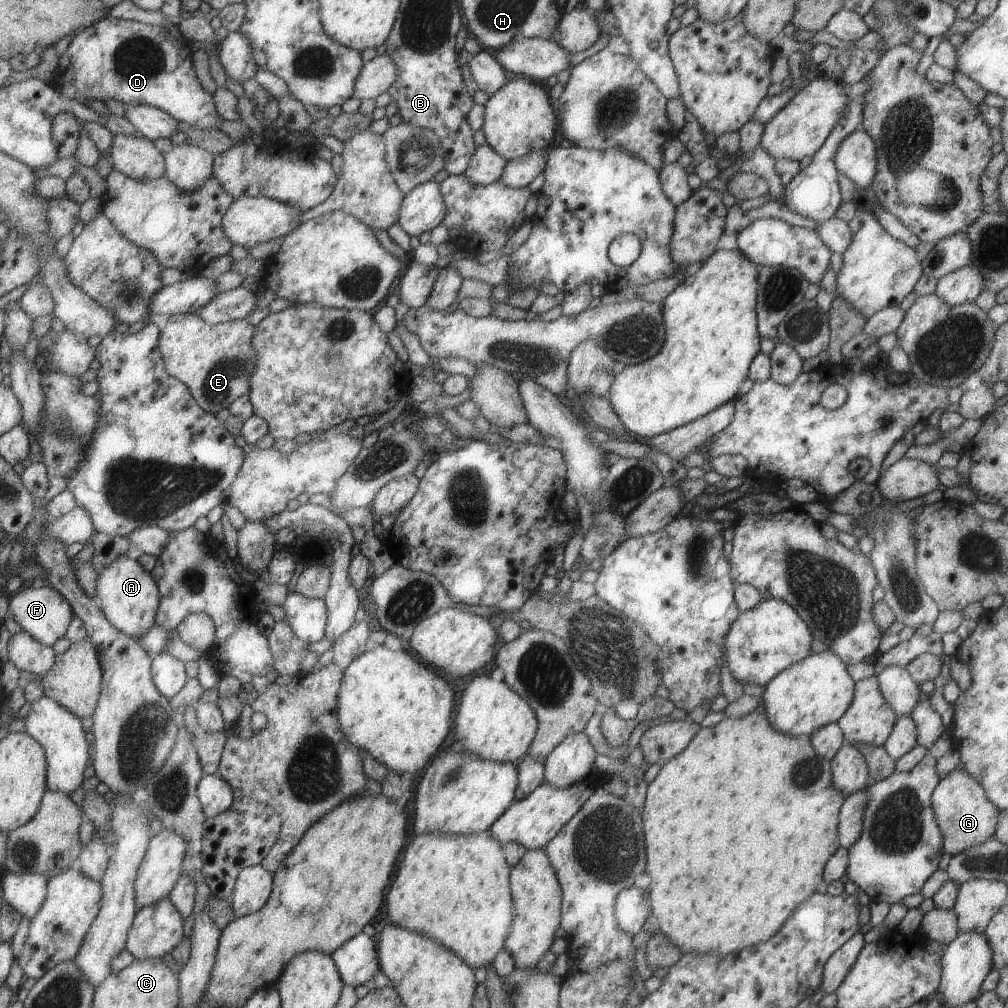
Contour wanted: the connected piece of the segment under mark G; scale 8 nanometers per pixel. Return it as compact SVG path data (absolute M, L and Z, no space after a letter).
M960 764L937 783L931 795L931 806L943 837L943 851L951 856L981 844L995 834L1000 811L986 797L983 785Z

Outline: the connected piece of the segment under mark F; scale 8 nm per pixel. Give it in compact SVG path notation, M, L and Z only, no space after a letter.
M43 586L42 588L26 588L20 590L12 600L10 600L7 616L28 632L35 640L47 646L53 646L67 634L68 626L75 616L69 601L57 592L53 587Z

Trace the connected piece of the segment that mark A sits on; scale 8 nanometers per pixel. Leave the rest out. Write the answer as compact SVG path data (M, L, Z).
M136 554L121 555L98 573L95 601L106 619L117 630L138 641L149 627L155 624L159 606L159 589L151 573L140 565Z

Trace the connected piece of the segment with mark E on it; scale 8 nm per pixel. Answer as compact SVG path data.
M196 312L190 314L170 315L164 330L159 335L159 350L161 351L166 371L185 386L196 403L204 411L217 414L230 404L249 394L252 374L256 371L256 352L253 348L255 326L246 319L211 325L206 323Z

